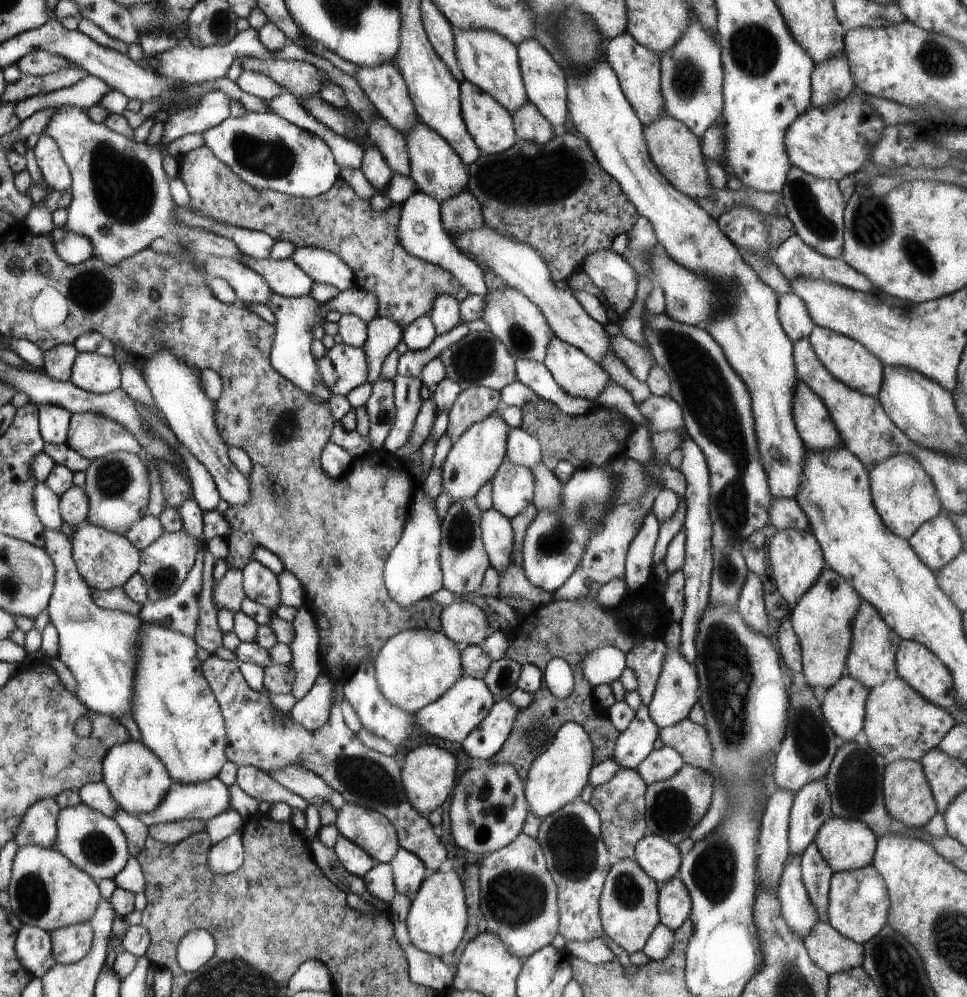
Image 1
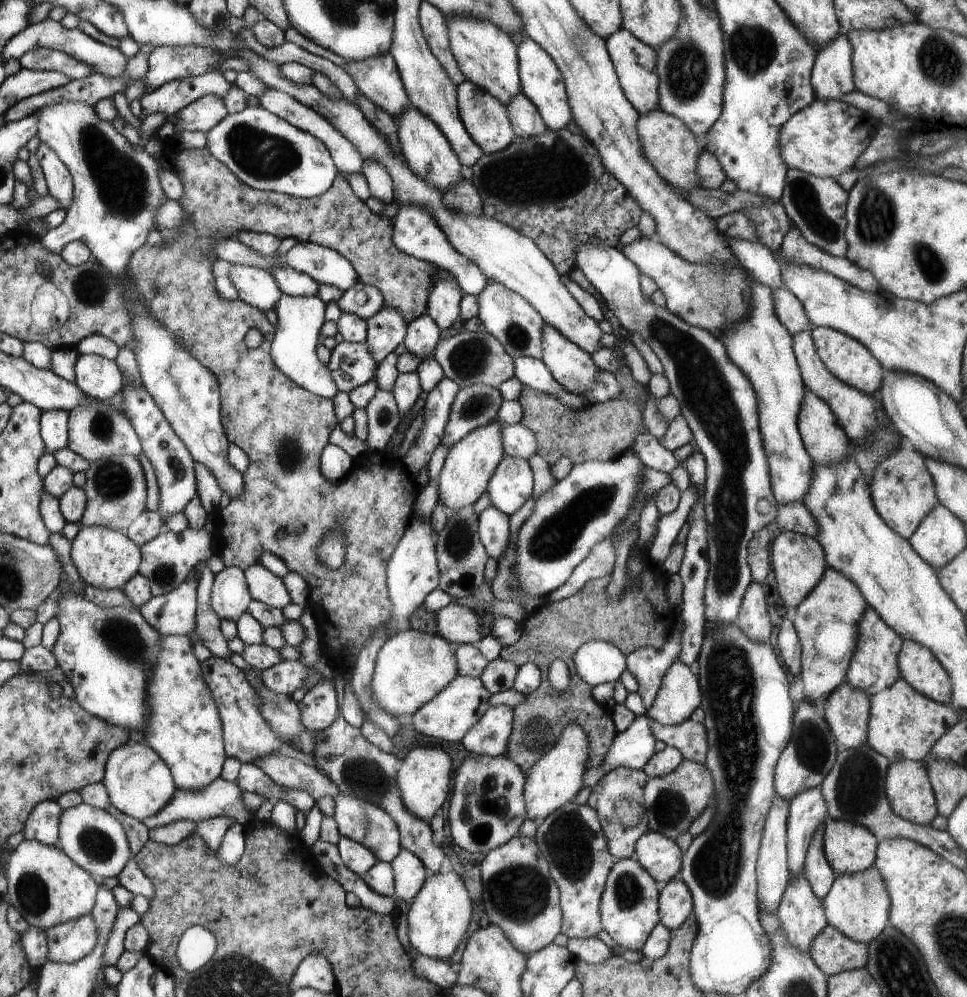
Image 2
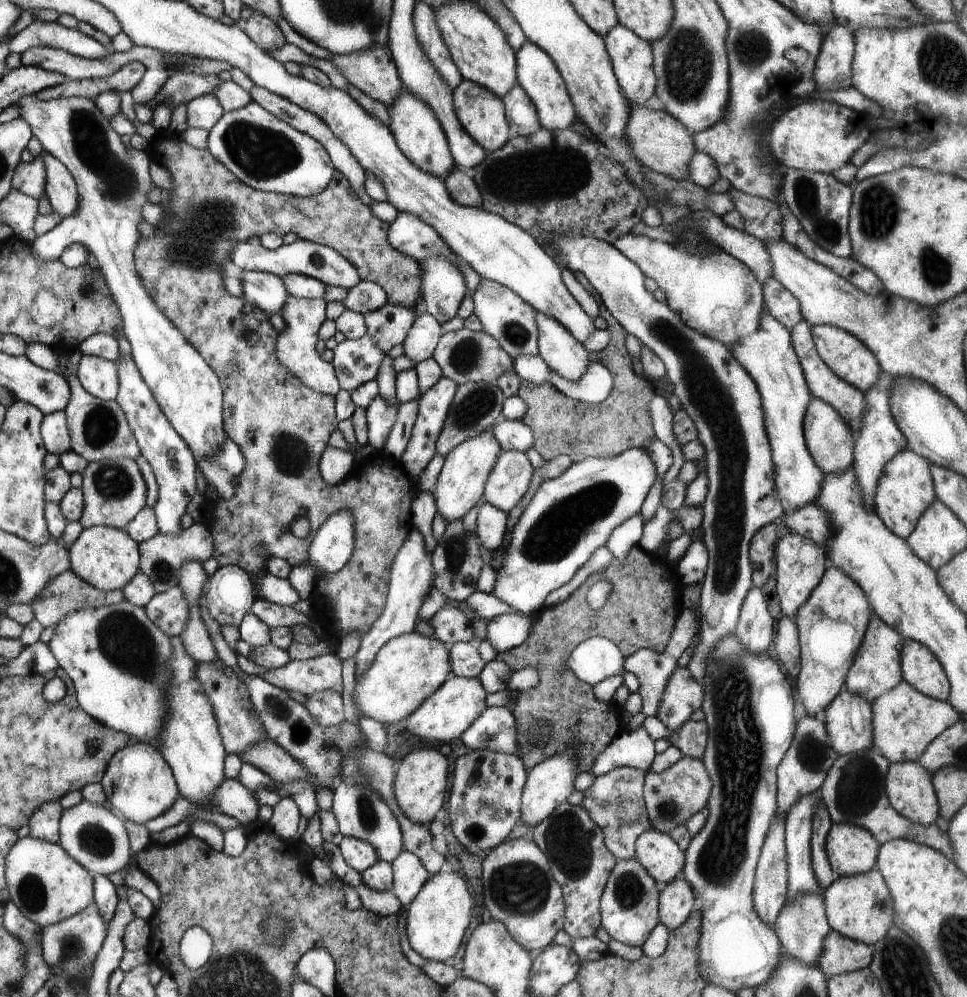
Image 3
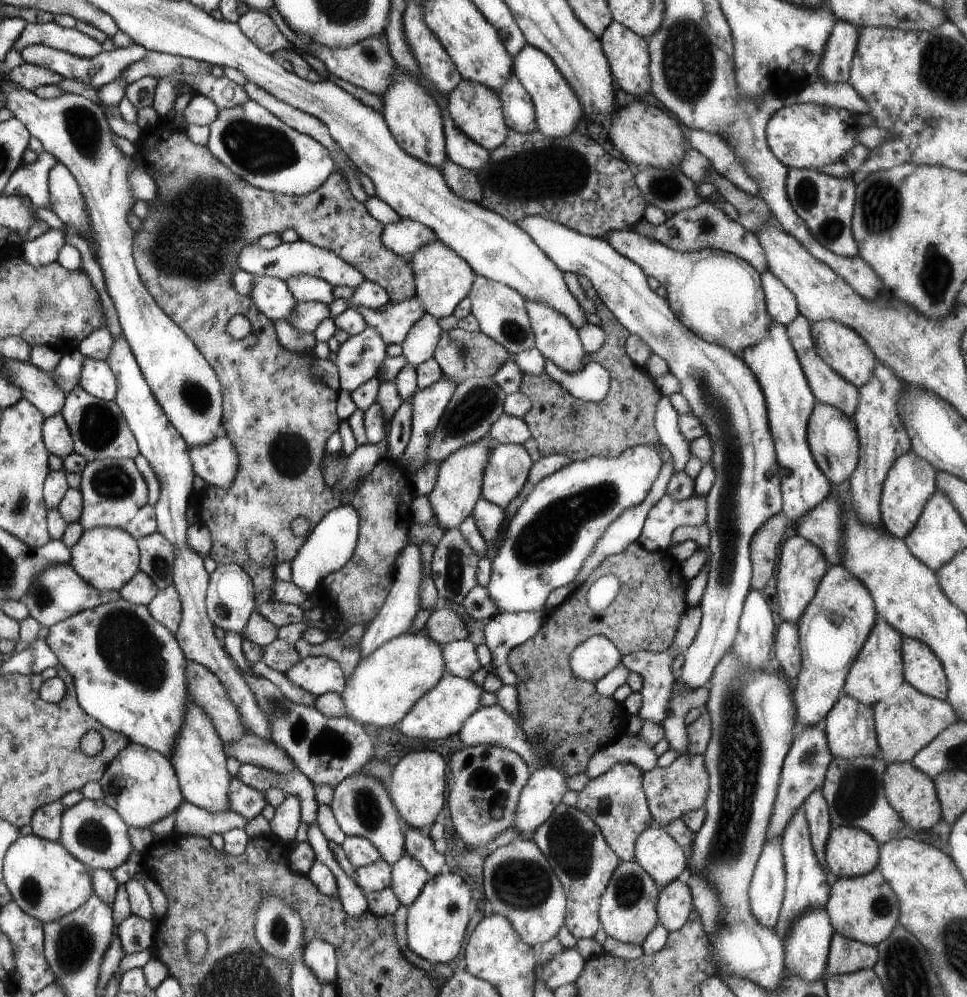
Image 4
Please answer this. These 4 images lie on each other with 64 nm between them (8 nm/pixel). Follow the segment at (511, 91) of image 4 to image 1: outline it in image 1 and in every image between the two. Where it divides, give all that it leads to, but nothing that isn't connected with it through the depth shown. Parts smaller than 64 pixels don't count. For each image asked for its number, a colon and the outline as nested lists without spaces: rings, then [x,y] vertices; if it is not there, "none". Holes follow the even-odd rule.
1: [[[525,102],[525,106],[521,106],[511,118],[513,118],[517,140],[537,142],[543,146],[555,136],[555,132],[559,132],[545,120],[545,116],[531,102]]]
2: [[[517,94],[507,108],[507,116],[511,120],[511,128],[517,138],[537,138],[543,136],[549,128],[541,120],[541,114],[537,112],[535,104],[525,96]]]
3: [[[515,84],[507,92],[507,96],[503,98],[503,106],[505,106],[505,118],[509,120],[511,136],[525,138],[525,136],[531,136],[533,132],[541,130],[541,124],[537,118],[537,108],[519,84]]]

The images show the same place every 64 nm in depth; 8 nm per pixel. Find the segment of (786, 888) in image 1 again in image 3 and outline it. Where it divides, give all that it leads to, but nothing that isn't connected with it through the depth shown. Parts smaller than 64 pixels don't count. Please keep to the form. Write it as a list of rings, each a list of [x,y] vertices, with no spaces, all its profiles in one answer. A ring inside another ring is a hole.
[[[801,892],[801,896],[787,900],[781,906],[773,926],[775,926],[773,930],[775,930],[775,934],[781,942],[783,956],[797,958],[803,964],[817,968],[817,960],[819,960],[819,954],[821,954],[821,942],[825,940],[825,934],[831,932],[831,926],[829,926],[827,914],[825,914],[823,896],[815,896],[815,892]]]

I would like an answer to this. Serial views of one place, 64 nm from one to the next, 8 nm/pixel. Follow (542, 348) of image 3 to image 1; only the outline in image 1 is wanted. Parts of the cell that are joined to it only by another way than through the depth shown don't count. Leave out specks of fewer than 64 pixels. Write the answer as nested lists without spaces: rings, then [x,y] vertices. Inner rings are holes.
[[[555,336],[547,346],[543,366],[551,372],[559,388],[577,400],[597,400],[597,396],[605,390],[607,382],[611,380],[607,372],[601,370],[601,366],[595,364],[589,356],[561,342]]]

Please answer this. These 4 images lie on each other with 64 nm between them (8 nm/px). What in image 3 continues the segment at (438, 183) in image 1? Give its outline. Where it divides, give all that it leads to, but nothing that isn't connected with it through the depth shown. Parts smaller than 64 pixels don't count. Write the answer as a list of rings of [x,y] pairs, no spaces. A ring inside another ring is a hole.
[[[401,90],[401,96],[397,96],[397,100],[393,100],[393,104],[389,106],[389,130],[393,134],[393,138],[397,140],[397,146],[401,148],[401,152],[423,172],[437,176],[445,182],[445,178],[455,170],[455,160],[453,154],[449,150],[449,144],[445,140],[443,128],[439,124],[439,120],[435,118],[435,112],[421,102],[421,98],[415,98],[413,94],[409,94],[409,90]]]

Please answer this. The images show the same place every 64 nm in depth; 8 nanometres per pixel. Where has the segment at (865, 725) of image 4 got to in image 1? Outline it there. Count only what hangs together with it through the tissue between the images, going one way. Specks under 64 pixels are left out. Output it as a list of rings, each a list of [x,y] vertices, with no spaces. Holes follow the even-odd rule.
[[[843,674],[823,694],[821,714],[831,730],[843,738],[843,742],[851,742],[855,734],[863,730],[867,694],[869,688],[847,674]]]

